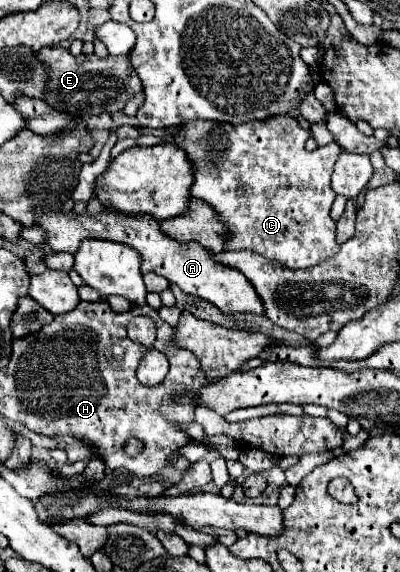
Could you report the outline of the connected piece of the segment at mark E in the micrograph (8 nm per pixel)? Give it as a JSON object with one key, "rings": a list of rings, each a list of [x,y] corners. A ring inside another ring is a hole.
{"rings":[[[45,47],[39,53],[45,67],[49,67],[49,83],[45,85],[45,103],[57,111],[65,111],[69,115],[101,115],[101,113],[117,113],[123,105],[139,91],[143,91],[141,79],[135,75],[129,57],[105,57],[99,59],[95,53],[73,57],[63,47]]]}

